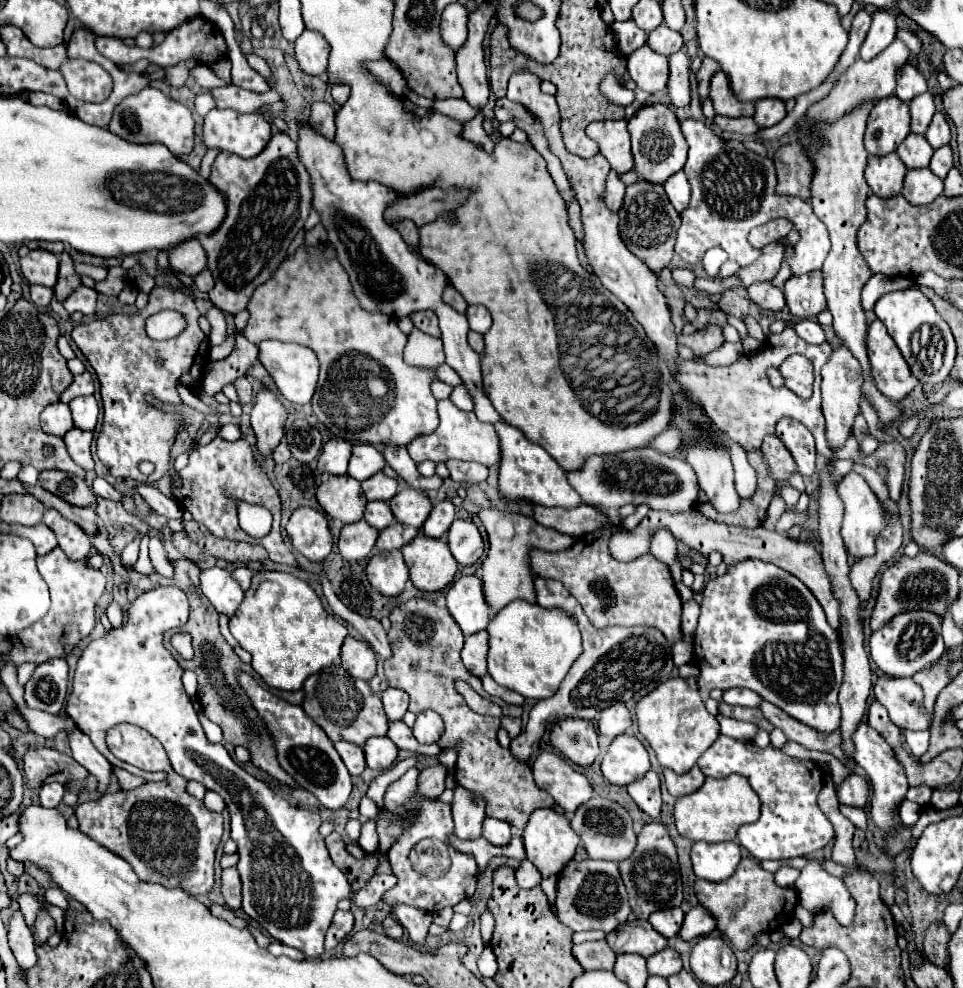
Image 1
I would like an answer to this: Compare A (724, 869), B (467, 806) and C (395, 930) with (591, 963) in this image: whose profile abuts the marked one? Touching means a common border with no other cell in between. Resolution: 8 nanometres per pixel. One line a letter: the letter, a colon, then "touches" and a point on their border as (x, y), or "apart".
A: apart
B: apart
C: apart

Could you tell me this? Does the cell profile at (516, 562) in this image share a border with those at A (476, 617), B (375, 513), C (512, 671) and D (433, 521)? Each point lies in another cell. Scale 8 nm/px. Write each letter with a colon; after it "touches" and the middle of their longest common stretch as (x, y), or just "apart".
A: touches (484, 596)
B: apart
C: touches (514, 600)
D: apart

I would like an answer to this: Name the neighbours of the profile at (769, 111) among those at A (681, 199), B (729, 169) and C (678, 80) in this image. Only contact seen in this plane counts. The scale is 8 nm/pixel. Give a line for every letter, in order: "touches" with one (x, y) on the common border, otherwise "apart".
A: apart
B: apart
C: apart

